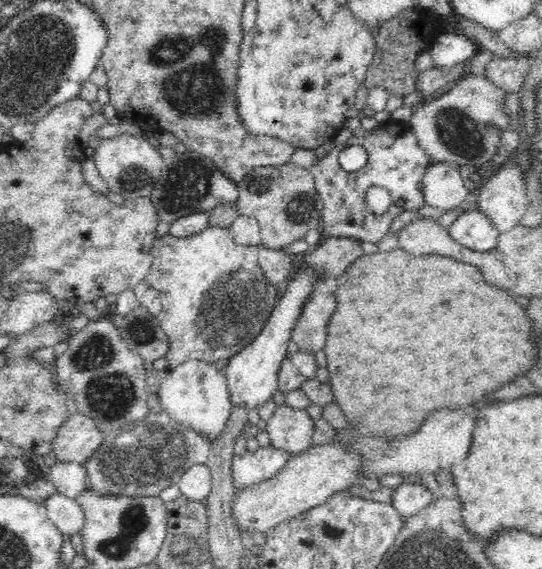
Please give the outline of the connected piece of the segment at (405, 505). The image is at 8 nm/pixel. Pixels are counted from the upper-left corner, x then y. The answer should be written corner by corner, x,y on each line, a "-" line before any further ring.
403,483
392,493
391,504
405,519
427,507
437,497
421,483

